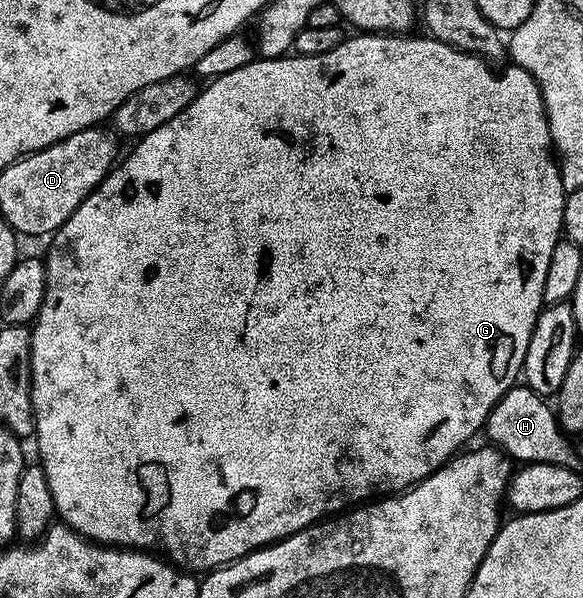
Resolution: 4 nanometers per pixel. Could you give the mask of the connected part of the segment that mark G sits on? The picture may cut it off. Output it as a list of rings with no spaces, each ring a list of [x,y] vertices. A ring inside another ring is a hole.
[[[429,34],[351,35],[329,50],[329,54],[288,54],[272,60],[255,58],[240,69],[216,76],[206,85],[208,88],[200,90],[197,98],[193,98],[193,102],[177,114],[177,118],[169,118],[169,122],[157,126],[157,130],[138,137],[134,141],[135,149],[116,163],[106,178],[88,194],[85,202],[81,202],[81,206],[77,206],[73,215],[50,237],[51,245],[45,255],[45,298],[31,328],[31,412],[35,416],[33,441],[39,447],[38,463],[43,465],[45,478],[49,478],[56,517],[84,540],[132,550],[154,550],[170,563],[186,566],[195,574],[221,568],[258,548],[289,538],[310,524],[334,517],[348,506],[405,492],[414,484],[420,484],[456,455],[466,445],[463,444],[466,440],[474,438],[475,431],[486,425],[487,415],[496,402],[510,388],[516,387],[523,370],[525,350],[529,350],[533,326],[544,307],[543,291],[545,274],[549,274],[549,258],[553,258],[553,250],[559,244],[563,231],[565,193],[559,162],[551,147],[541,90],[523,68],[506,66],[495,73],[491,69],[494,67],[483,57],[457,50],[452,44],[435,40]]]

